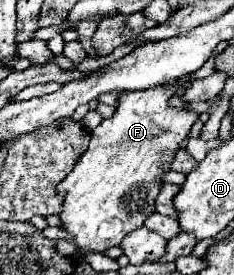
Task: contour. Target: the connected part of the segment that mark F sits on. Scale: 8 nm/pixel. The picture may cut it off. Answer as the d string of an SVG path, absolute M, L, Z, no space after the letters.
M173 83L171 87L121 93L113 117L103 119L91 131L89 149L57 185L57 191L63 193L59 227L73 235L79 249L97 249L101 253L115 247L155 211L155 197L161 189L159 177L167 171L175 151L189 137L189 129L197 121L197 115L187 111L187 103L183 107L171 107L167 103L173 93L185 93L185 87L187 83L183 87Z

